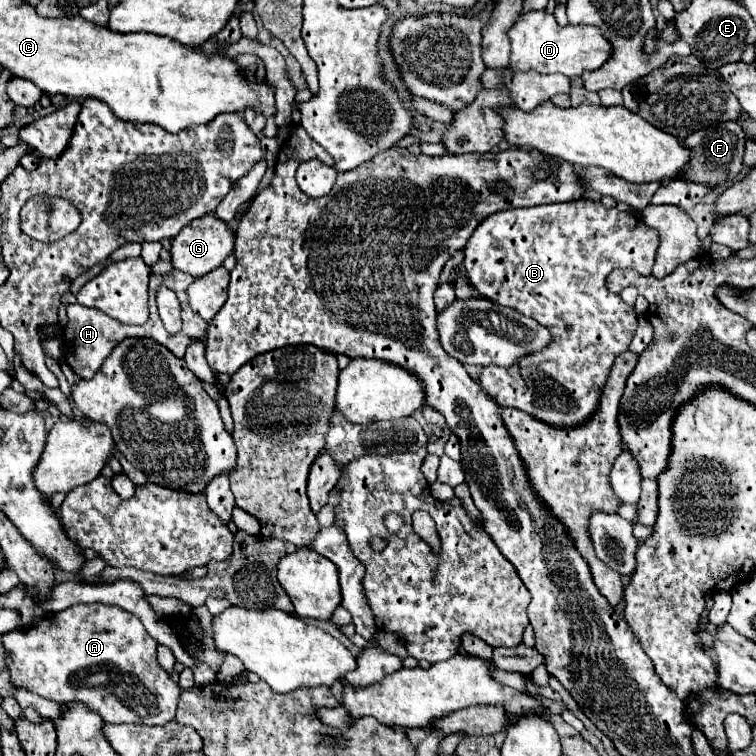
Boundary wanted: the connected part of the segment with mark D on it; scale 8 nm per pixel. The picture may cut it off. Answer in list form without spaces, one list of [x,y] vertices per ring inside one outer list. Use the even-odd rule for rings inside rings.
[[[545,10],[523,14],[517,24],[509,30],[511,40],[511,62],[509,68],[513,72],[529,72],[535,70],[539,74],[555,74],[561,72],[569,78],[581,76],[585,70],[597,70],[611,54],[611,46],[601,36],[597,28],[589,26],[559,26],[555,16],[549,16]]]

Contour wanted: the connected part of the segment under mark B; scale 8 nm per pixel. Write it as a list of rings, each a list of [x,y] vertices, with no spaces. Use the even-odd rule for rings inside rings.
[[[589,198],[521,210],[503,210],[483,220],[463,252],[463,268],[469,282],[487,300],[511,306],[519,314],[531,316],[539,324],[547,326],[555,340],[543,352],[525,356],[525,360],[511,368],[483,368],[479,376],[481,388],[493,396],[501,408],[509,406],[523,410],[547,424],[567,426],[587,420],[587,416],[595,412],[599,388],[603,388],[603,380],[607,380],[613,360],[629,348],[637,330],[635,310],[631,310],[619,294],[607,288],[607,276],[615,268],[627,268],[649,276],[657,246],[657,232],[647,228],[639,216],[619,212],[617,208],[605,208],[601,202]]]

